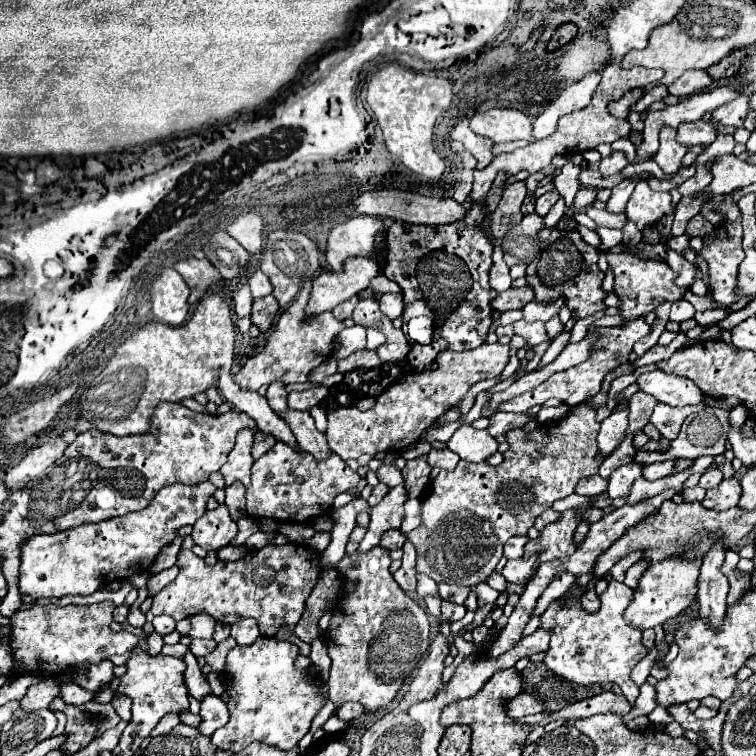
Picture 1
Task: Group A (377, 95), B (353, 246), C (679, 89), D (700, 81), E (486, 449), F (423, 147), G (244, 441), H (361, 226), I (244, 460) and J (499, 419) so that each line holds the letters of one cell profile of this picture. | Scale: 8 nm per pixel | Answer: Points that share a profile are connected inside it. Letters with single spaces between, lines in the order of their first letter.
A F
B H
C D
E
G I
J

